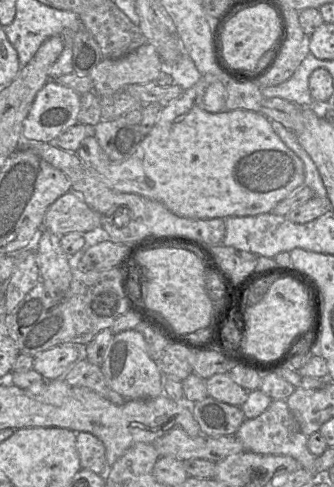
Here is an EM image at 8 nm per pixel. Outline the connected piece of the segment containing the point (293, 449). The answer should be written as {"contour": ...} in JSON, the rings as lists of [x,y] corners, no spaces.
{"contour":[[[272,400],[268,408],[258,417],[246,419],[235,436],[242,442],[247,451],[258,454],[290,456],[299,463],[301,468],[312,467],[316,460],[316,456],[308,449],[308,437],[302,433],[286,400]]]}

